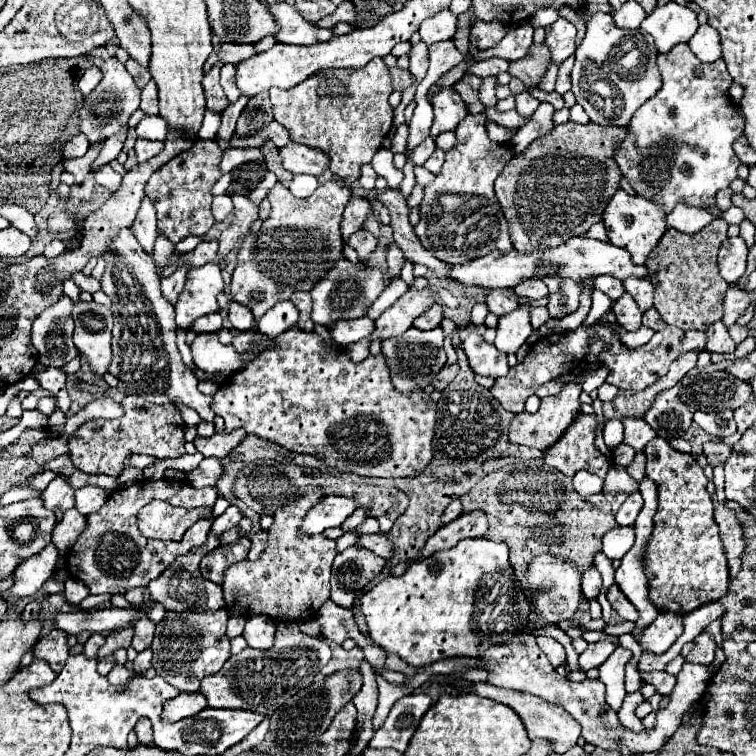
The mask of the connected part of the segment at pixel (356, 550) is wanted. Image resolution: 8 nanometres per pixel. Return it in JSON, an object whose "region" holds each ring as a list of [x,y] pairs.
{"region":[[[348,547],[346,551],[338,553],[332,565],[332,593],[330,599],[350,609],[356,595],[364,591],[364,587],[376,577],[382,567],[384,559],[364,547]]]}

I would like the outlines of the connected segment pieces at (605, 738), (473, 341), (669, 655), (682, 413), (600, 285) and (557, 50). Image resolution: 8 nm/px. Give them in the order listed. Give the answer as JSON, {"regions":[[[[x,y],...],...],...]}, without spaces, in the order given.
{"regions":[[[[522,633],[522,635],[514,637],[514,641],[510,645],[490,647],[484,653],[480,653],[480,657],[484,659],[486,671],[492,673],[488,677],[488,681],[492,685],[504,687],[504,689],[514,689],[520,693],[530,693],[530,695],[542,697],[554,705],[564,707],[582,725],[582,737],[588,743],[602,747],[602,749],[616,749],[616,751],[624,751],[624,747],[626,747],[626,751],[630,755],[652,753],[652,751],[658,751],[662,745],[666,745],[666,741],[680,727],[682,713],[686,711],[686,707],[690,703],[702,699],[702,695],[708,687],[708,679],[710,679],[706,665],[684,663],[682,671],[678,673],[678,683],[674,687],[674,701],[670,701],[664,709],[656,711],[656,725],[652,729],[634,733],[634,731],[622,729],[622,723],[618,721],[616,711],[608,707],[608,703],[604,699],[604,683],[600,679],[586,679],[582,683],[574,683],[566,677],[560,677],[556,673],[556,669],[550,665],[550,661],[546,659],[546,655],[540,651],[540,647],[536,645],[536,637],[532,633]]],[[[476,333],[468,335],[462,343],[462,349],[468,357],[472,371],[478,375],[498,379],[498,377],[506,375],[510,369],[506,363],[506,355],[502,351],[498,351],[494,345],[488,345],[482,335],[476,335]]],[[[676,641],[666,653],[662,653],[662,655],[652,655],[652,653],[642,653],[642,657],[640,657],[640,663],[638,663],[638,671],[640,673],[650,673],[650,671],[664,671],[666,669],[666,665],[674,659],[674,657],[678,657],[680,655],[680,651],[682,651],[682,643],[680,641]]],[[[726,371],[696,375],[696,377],[692,377],[692,383],[690,383],[690,375],[686,375],[682,381],[678,381],[678,385],[658,393],[652,409],[644,415],[644,421],[650,423],[650,427],[660,437],[672,439],[672,437],[680,437],[682,433],[686,433],[690,429],[692,415],[696,411],[708,411],[708,413],[718,413],[718,411],[724,411],[724,409],[736,411],[740,405],[744,405],[750,399],[750,395],[752,395],[750,383],[730,375]]],[[[610,275],[596,277],[596,279],[594,279],[594,289],[606,293],[612,301],[616,301],[618,297],[622,297],[622,293],[624,293],[624,285],[622,285],[622,281],[618,281],[618,279],[610,277]]],[[[558,19],[556,23],[552,23],[550,27],[546,27],[546,45],[552,53],[550,57],[550,65],[562,63],[568,55],[574,53],[576,45],[574,45],[574,37],[576,37],[576,27],[566,21],[566,19]]]]}

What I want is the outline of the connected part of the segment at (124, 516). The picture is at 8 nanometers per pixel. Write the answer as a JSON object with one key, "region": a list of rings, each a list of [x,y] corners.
{"region":[[[136,481],[130,487],[116,489],[106,505],[88,515],[88,527],[86,531],[76,539],[76,545],[66,555],[66,569],[74,579],[80,579],[88,585],[90,593],[126,593],[134,587],[146,587],[152,579],[160,577],[160,573],[174,563],[178,555],[188,553],[192,547],[202,545],[208,537],[208,531],[212,527],[210,521],[197,521],[184,534],[182,541],[158,541],[158,539],[146,539],[136,525],[136,515],[142,509],[142,505],[160,499],[166,503],[172,503],[176,507],[212,507],[218,497],[218,491],[214,487],[206,489],[194,489],[188,483],[182,481]]]}

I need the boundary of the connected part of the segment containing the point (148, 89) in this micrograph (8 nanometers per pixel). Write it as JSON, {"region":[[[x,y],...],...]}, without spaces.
{"region":[[[150,79],[148,85],[142,89],[140,109],[146,115],[158,115],[158,89],[156,89],[156,81],[154,79]]]}

